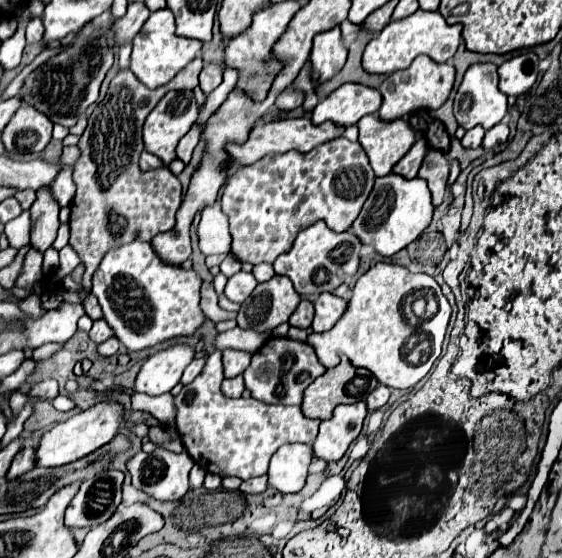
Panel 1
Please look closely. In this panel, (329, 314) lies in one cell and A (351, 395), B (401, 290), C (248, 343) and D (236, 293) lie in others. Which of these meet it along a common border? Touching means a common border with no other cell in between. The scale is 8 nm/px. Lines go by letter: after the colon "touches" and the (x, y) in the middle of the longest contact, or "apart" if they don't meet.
A: apart
B: touches (334, 323)
C: apart
D: apart

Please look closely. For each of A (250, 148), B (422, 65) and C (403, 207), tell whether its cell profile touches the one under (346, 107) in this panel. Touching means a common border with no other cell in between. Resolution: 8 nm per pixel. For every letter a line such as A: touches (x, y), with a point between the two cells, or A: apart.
A: touches (324, 122)
B: touches (381, 99)
C: apart

